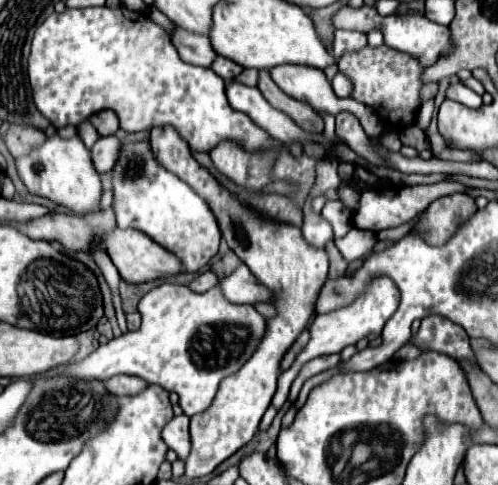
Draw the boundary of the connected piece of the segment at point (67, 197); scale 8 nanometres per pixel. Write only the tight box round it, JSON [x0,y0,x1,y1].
[17,135,101,213]

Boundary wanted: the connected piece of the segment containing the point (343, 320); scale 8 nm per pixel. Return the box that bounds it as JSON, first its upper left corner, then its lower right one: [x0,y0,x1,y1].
[273,277,399,409]

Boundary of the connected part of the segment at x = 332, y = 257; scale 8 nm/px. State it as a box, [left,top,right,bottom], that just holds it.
[325,241,347,277]

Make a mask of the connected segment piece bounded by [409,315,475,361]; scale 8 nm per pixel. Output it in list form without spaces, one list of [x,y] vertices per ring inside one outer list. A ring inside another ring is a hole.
[[[439,315],[423,317],[419,331],[411,335],[409,343],[413,343],[419,349],[431,349],[431,351],[445,353],[453,359],[475,361],[471,345],[469,345],[469,335],[463,331],[463,327]]]

